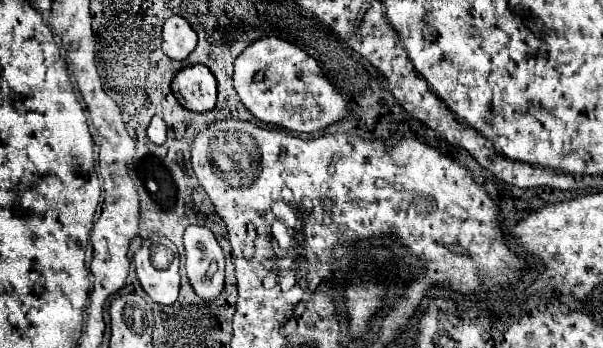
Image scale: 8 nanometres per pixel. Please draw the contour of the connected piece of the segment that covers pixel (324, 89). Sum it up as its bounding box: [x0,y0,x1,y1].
[233,36,349,134]

